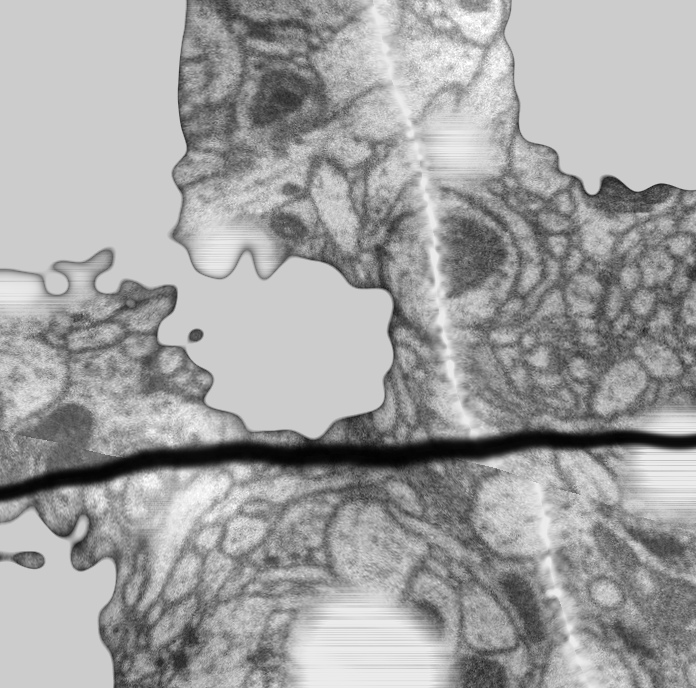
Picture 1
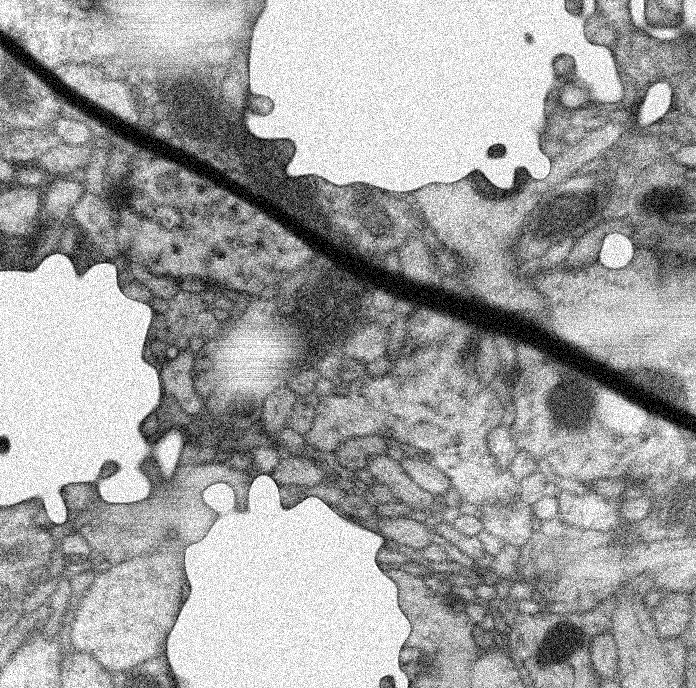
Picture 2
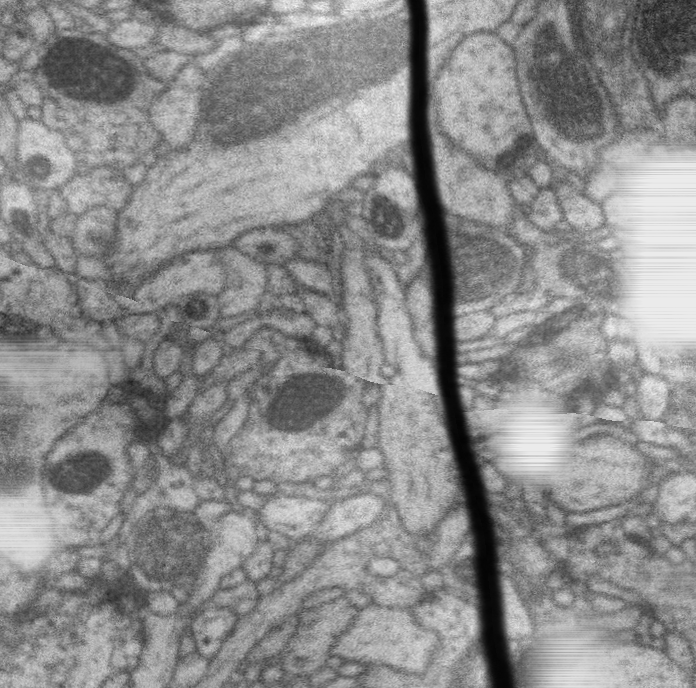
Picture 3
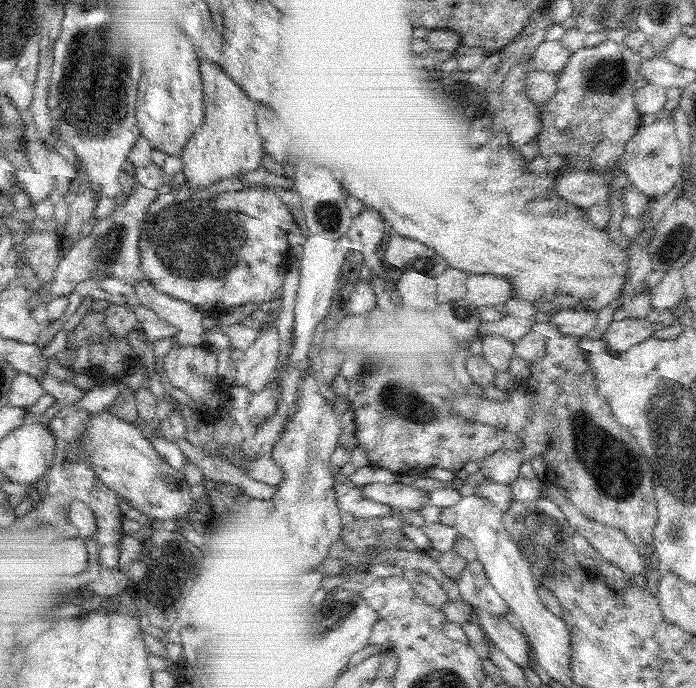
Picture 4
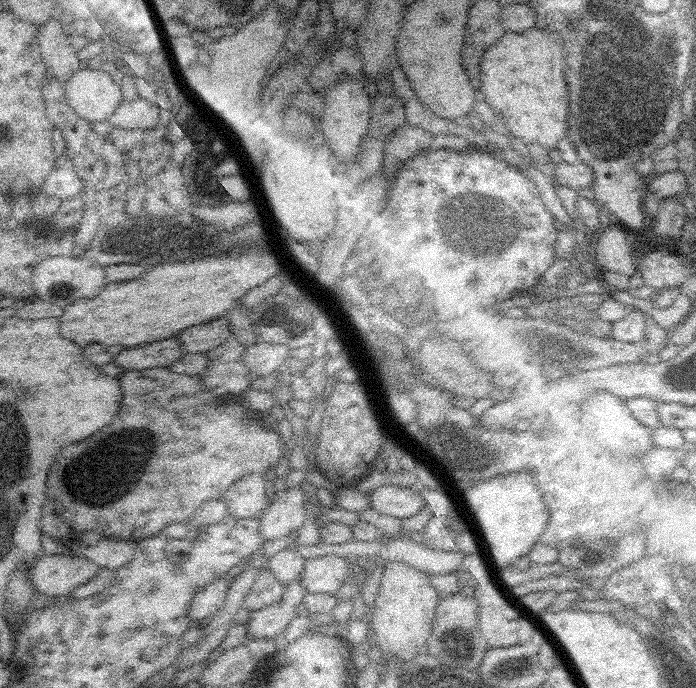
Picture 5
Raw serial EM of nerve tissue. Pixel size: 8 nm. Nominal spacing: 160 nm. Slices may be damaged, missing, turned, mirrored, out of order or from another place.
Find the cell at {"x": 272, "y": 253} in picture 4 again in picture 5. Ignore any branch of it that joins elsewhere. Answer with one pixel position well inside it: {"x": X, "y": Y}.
{"x": 466, "y": 229}

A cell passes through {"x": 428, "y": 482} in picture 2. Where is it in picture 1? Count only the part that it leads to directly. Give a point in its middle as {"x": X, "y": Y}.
{"x": 162, "y": 552}

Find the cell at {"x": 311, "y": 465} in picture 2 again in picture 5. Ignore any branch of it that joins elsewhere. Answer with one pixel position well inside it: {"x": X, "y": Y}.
{"x": 402, "y": 502}

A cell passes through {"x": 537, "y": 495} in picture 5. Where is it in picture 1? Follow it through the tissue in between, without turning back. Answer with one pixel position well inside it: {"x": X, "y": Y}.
{"x": 522, "y": 517}

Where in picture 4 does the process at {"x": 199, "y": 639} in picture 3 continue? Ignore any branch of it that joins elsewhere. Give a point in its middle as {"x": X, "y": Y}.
{"x": 477, "y": 592}

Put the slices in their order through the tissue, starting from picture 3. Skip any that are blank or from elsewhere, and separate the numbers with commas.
3, 4, 1, 5, 2

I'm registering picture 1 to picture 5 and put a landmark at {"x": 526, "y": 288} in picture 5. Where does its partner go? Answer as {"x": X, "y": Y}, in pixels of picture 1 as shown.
{"x": 481, "y": 322}

